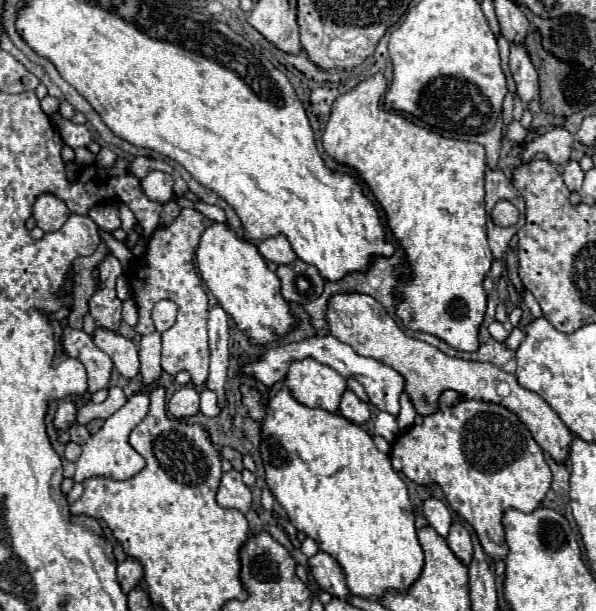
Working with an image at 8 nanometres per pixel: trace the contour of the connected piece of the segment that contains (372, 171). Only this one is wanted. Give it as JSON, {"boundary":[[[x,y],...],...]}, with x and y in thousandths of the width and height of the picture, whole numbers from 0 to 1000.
{"boundary":[[[636,118],[602,134],[592,147],[572,154],[559,167],[555,190],[542,216],[542,239],[552,255],[559,255],[572,268],[592,272],[619,301],[634,336],[643,340],[663,393],[676,403],[683,416],[683,426],[693,439],[693,462],[690,471],[663,475],[669,494],[666,517],[683,537],[727,547],[767,573],[797,576],[804,570],[800,543],[804,530],[810,527],[817,498],[810,458],[827,426],[814,380],[814,245],[807,245],[800,232],[743,226],[727,213],[686,200],[673,187],[643,183],[639,160],[646,154],[646,134],[646,124]]]}

